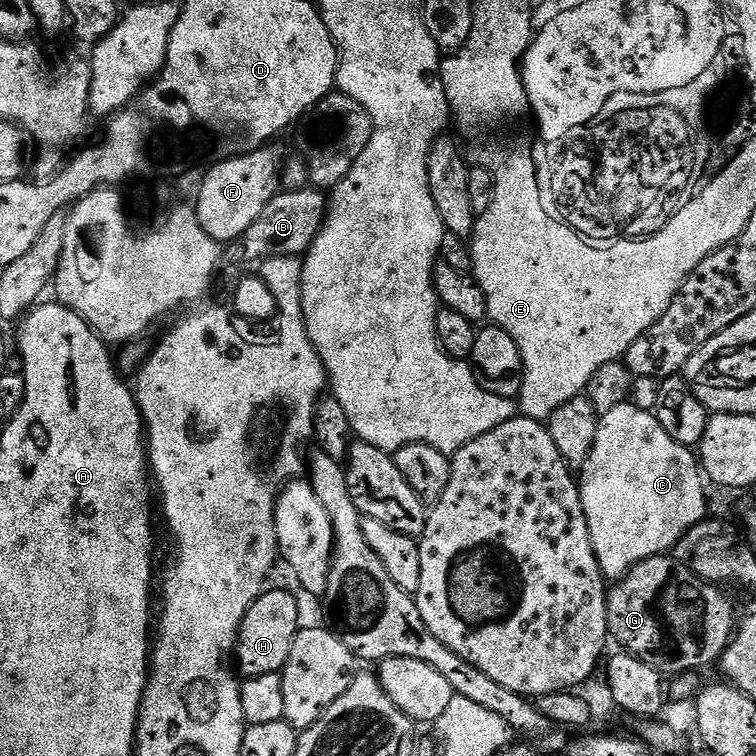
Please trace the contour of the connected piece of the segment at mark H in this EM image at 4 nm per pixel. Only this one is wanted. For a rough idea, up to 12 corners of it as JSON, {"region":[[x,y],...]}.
{"region":[[280,588],[250,606],[236,635],[239,675],[283,672],[301,627]]}

